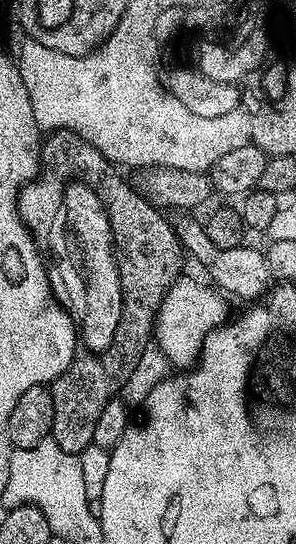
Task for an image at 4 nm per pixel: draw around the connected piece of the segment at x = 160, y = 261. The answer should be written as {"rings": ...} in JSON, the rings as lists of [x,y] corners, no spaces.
{"rings":[[[62,128],[56,129],[52,133],[53,136],[48,137],[47,140],[47,160],[48,162],[54,164],[61,164],[61,168],[71,169],[75,178],[79,178],[80,183],[84,184],[87,188],[93,188],[97,192],[97,197],[100,198],[102,204],[105,206],[105,213],[107,218],[111,222],[111,234],[113,235],[113,246],[115,249],[115,255],[117,257],[117,268],[121,271],[121,297],[123,298],[123,310],[121,311],[121,328],[117,331],[117,337],[115,342],[111,342],[111,346],[106,352],[100,354],[81,354],[78,355],[71,362],[71,366],[67,366],[67,370],[63,374],[59,374],[59,378],[53,381],[51,385],[51,391],[53,393],[54,400],[54,420],[53,420],[53,429],[51,433],[51,438],[54,442],[59,445],[63,450],[74,454],[80,454],[86,447],[93,444],[93,435],[95,434],[95,424],[99,419],[99,414],[103,413],[103,408],[107,406],[111,400],[118,395],[125,387],[125,384],[128,380],[135,374],[135,366],[139,363],[139,358],[142,357],[143,352],[151,345],[151,341],[155,336],[155,325],[157,322],[157,311],[159,306],[163,302],[163,298],[167,294],[167,290],[171,290],[171,286],[178,278],[182,275],[181,272],[181,256],[183,257],[183,247],[179,238],[175,234],[175,230],[172,225],[169,224],[169,217],[164,211],[160,208],[156,208],[151,201],[146,200],[144,196],[141,195],[140,191],[136,187],[133,188],[120,176],[117,172],[112,172],[112,168],[115,168],[114,161],[109,160],[105,157],[99,149],[95,146],[91,146],[91,142],[84,140],[79,134],[75,134],[71,130],[63,130]]]}

